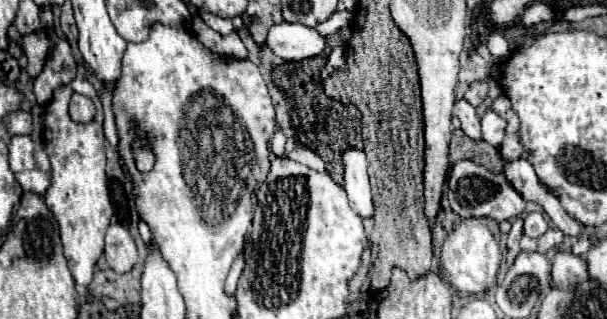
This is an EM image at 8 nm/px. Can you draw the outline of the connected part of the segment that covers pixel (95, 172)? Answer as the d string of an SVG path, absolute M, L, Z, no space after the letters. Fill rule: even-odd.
M79 68L77 78L69 86L55 90L53 100L45 106L45 130L49 132L43 138L45 152L51 162L51 186L47 188L43 200L59 222L59 232L65 248L65 256L71 268L71 274L77 284L87 286L93 280L93 268L103 254L103 238L113 216L113 206L107 190L105 176L105 136L103 136L103 110L97 96L97 90L87 80L85 70ZM79 92L89 96L97 108L95 122L79 124L69 116L71 94Z

